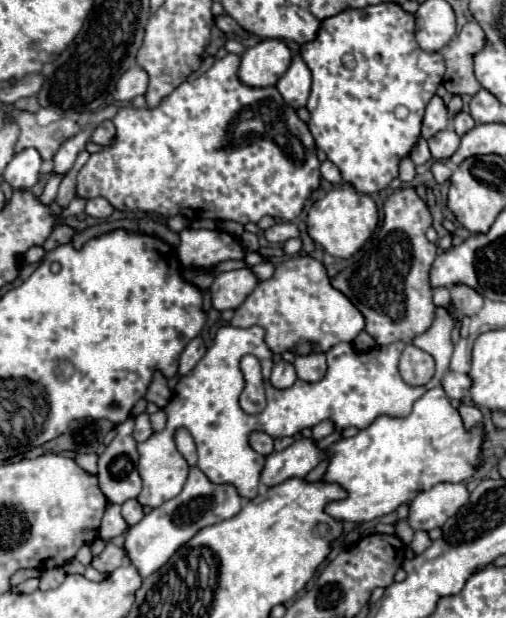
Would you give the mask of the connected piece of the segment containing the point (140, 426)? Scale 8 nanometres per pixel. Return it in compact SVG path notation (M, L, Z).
M139 414L135 418L135 432L133 432L133 438L137 442L143 442L147 438L153 436L153 428L151 428L151 422L149 422L149 414Z

